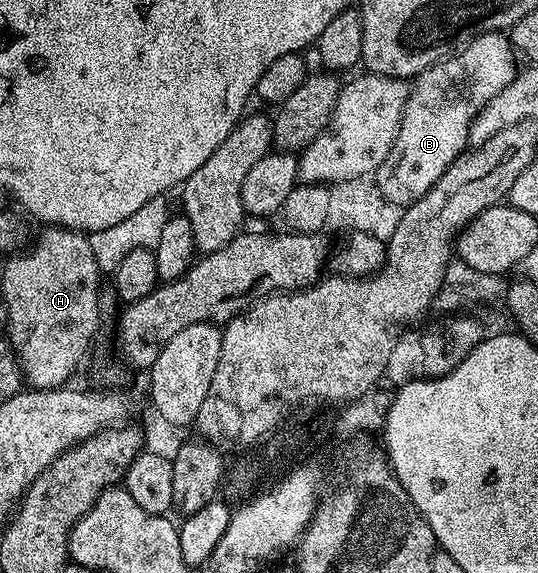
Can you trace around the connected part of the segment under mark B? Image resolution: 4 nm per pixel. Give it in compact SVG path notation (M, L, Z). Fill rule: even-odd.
M479 33L464 45L468 44L457 54L441 62L440 59L433 61L431 66L415 75L404 102L404 113L400 116L400 131L392 141L390 152L378 167L379 191L389 202L411 204L421 198L461 157L465 149L464 140L466 142L470 136L473 118L516 77L518 66L512 63L512 44L503 33Z

